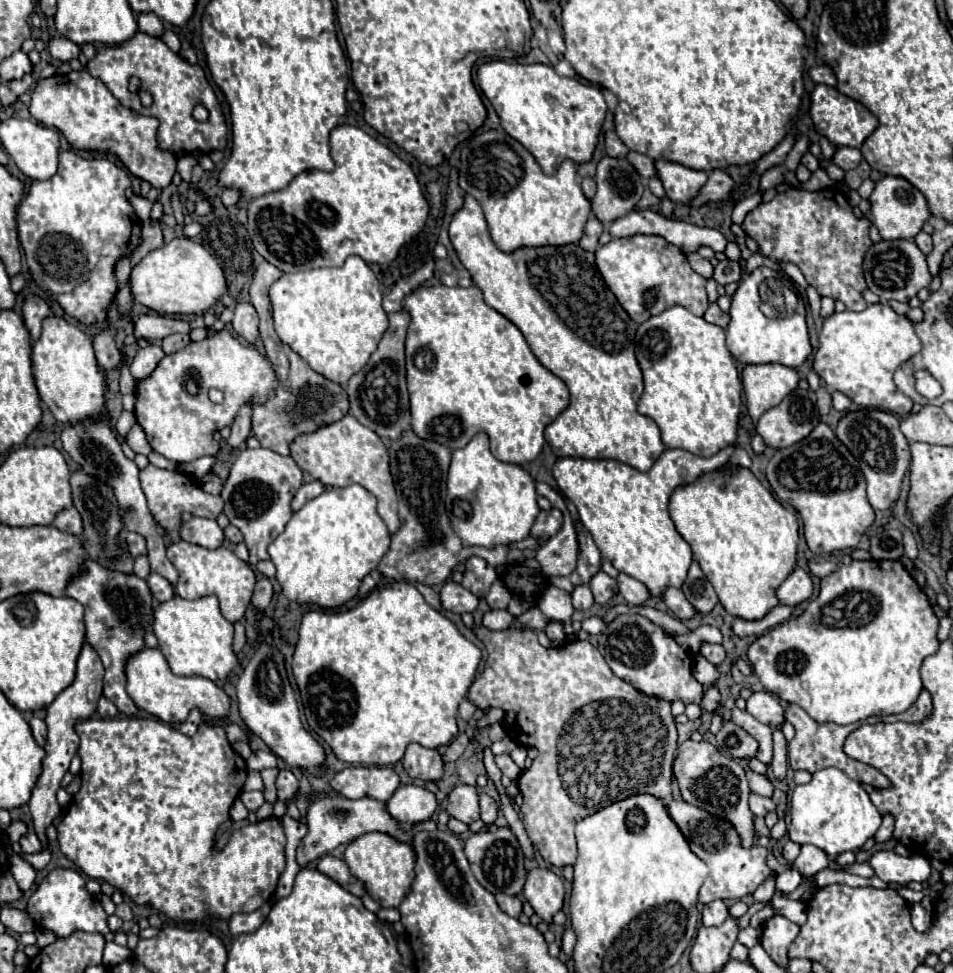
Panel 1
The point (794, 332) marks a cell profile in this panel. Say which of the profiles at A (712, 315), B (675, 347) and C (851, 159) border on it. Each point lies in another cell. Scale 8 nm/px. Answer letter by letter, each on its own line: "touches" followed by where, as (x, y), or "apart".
A: touches (728, 321)
B: touches (728, 347)
C: apart

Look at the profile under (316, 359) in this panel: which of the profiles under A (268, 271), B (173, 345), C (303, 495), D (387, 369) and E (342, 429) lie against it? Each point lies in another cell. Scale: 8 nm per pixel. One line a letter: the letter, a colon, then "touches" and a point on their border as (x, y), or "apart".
A: touches (290, 346)
B: apart
C: apart
D: touches (371, 354)
E: apart

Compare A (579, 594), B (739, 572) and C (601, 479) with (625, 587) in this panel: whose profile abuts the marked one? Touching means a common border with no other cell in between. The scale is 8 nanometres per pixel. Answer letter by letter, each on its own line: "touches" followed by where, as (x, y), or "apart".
A: apart
B: apart
C: touches (637, 580)

